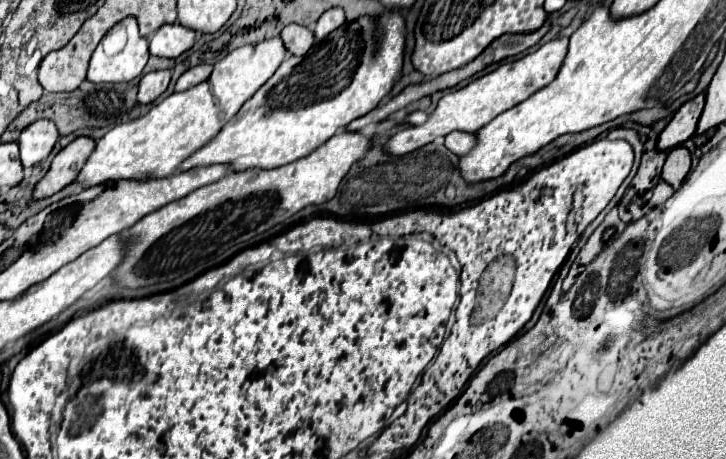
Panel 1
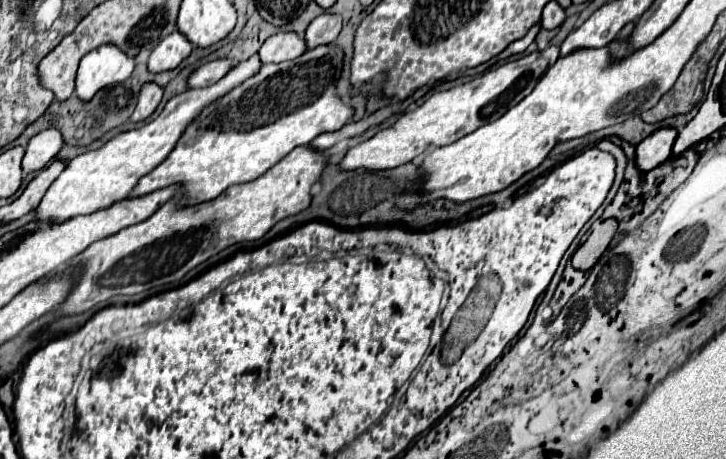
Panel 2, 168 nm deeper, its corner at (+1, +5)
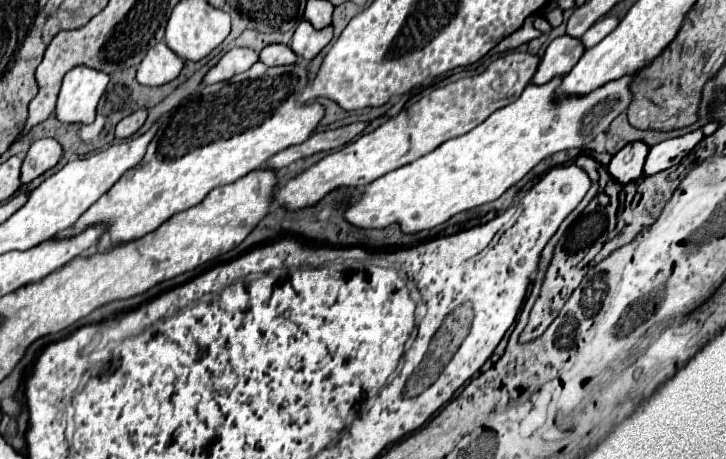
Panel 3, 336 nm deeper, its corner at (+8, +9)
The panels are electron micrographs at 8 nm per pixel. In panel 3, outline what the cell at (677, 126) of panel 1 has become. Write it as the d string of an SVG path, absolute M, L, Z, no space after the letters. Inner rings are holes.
M641 141L625 145L617 155L613 155L607 171L617 183L631 183L643 175L643 163L649 147Z

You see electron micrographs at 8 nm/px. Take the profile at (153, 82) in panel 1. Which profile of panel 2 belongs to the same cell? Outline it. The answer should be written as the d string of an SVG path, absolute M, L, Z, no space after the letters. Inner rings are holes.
M144 83L142 89L140 89L140 95L138 95L138 105L136 105L130 121L138 123L138 121L150 117L152 111L158 107L160 99L162 99L162 91L164 89L160 85L156 85L156 83Z

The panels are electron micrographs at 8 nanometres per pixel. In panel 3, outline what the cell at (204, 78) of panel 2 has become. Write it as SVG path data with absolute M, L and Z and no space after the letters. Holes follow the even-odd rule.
M241 47L241 49L231 49L227 51L221 61L205 75L203 83L205 85L211 85L211 83L219 83L223 79L231 79L233 75L239 75L247 69L251 69L255 63L259 61L259 53L253 51L253 49L247 49L247 47Z

